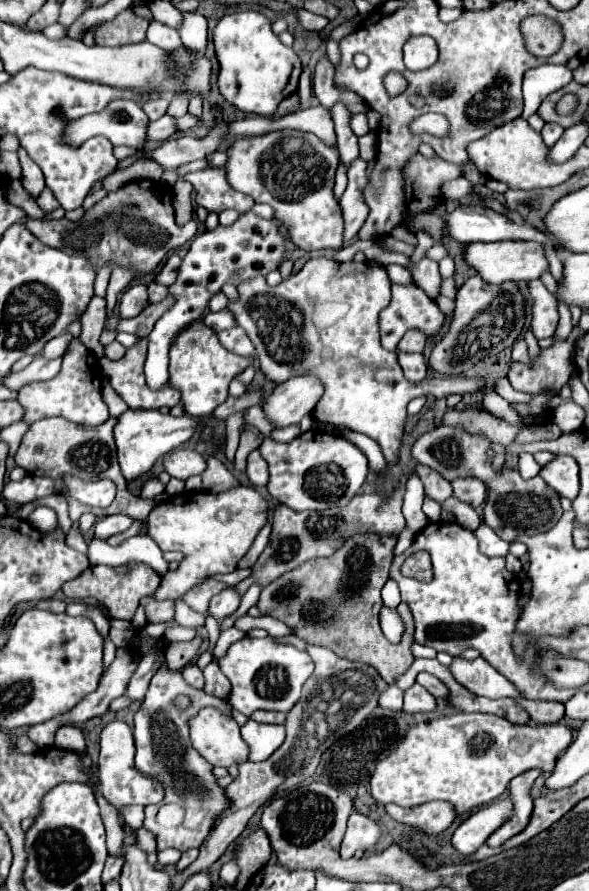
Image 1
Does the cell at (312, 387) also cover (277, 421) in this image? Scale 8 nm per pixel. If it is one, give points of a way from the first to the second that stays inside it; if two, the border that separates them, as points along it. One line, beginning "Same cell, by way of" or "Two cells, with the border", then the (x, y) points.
Same cell, by way of (294, 402)

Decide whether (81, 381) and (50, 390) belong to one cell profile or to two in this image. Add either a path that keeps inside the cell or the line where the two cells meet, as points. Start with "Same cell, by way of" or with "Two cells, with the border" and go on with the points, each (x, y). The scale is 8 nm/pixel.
Same cell, by way of (66, 383)

